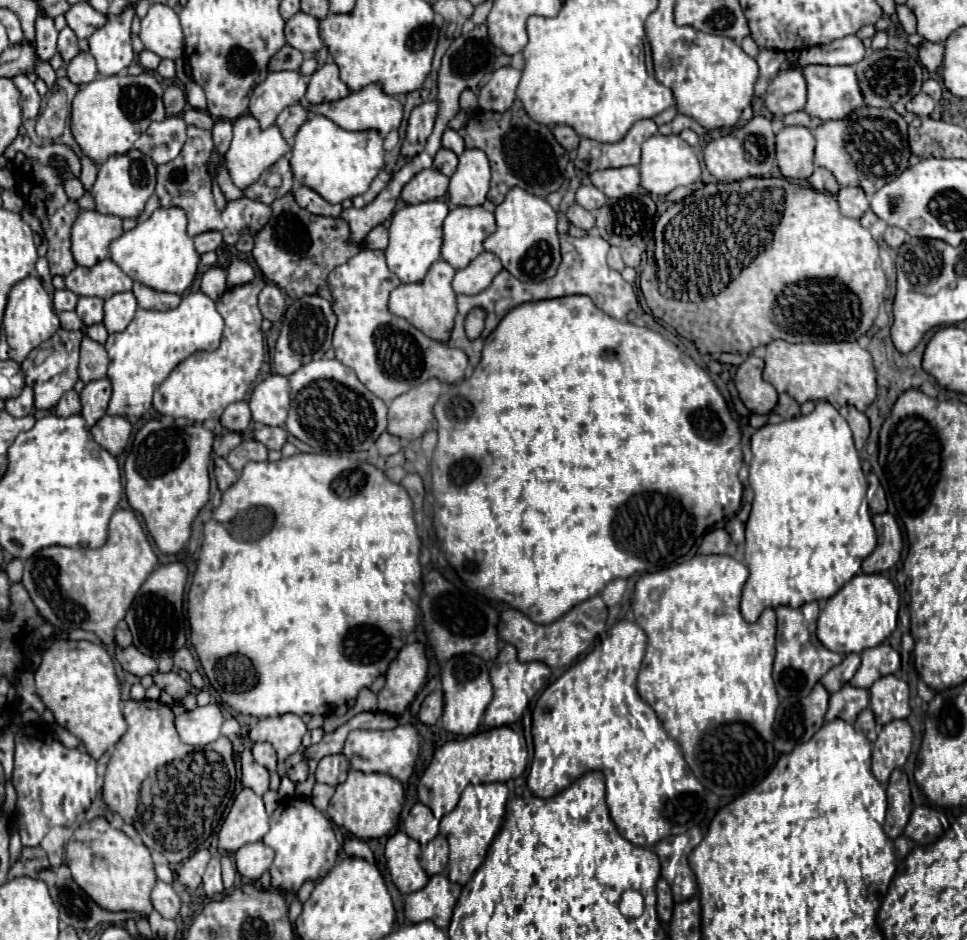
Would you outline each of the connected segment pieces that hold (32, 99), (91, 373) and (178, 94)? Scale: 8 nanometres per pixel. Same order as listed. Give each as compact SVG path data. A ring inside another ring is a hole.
M16 76L14 80L22 92L22 116L24 118L36 118L40 112L42 98L40 98L34 82L30 82L26 76Z
M86 336L82 340L82 348L80 348L80 366L78 366L80 380L92 382L92 380L104 378L106 370L108 370L108 362L110 360L108 360L104 346Z
M168 84L164 90L164 106L166 106L166 114L168 116L178 116L184 112L186 106L186 96L184 90L176 84Z

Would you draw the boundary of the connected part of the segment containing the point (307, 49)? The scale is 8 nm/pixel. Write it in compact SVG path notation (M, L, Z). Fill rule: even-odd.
M298 12L294 14L284 28L286 42L300 50L302 54L316 54L322 48L322 38L318 32L318 20L312 14Z

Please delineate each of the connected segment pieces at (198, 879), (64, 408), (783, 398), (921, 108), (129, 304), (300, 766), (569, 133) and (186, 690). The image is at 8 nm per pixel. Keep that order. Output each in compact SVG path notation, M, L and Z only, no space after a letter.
M198 850L178 870L178 882L184 884L188 890L196 890L202 884L202 874L206 870L208 860L210 860L210 852L208 850Z
M76 390L66 392L60 402L56 404L56 414L58 416L72 416L72 414L80 414L82 412L82 404L80 404L80 396Z
M780 394L780 400L778 400L774 412L780 414L782 418L794 418L794 416L800 414L800 404L798 404L792 396L788 396L788 394Z
M920 92L918 96L914 96L914 98L906 104L906 110L912 112L912 114L916 114L916 116L928 116L928 114L932 114L934 106L936 106L934 100L932 100L928 94Z
M122 292L122 294L110 296L104 304L104 326L106 326L106 330L110 334L122 332L132 322L136 310L138 310L138 304L136 304L136 298L132 292Z
M300 760L298 764L294 764L294 766L290 768L288 776L290 776L290 780L296 782L296 784L298 784L298 782L304 782L306 776L308 776L308 764L306 764L306 760Z
M554 126L552 134L566 150L576 150L576 144L580 142L580 136L570 126Z
M156 672L156 674L154 674L154 682L156 682L162 690L166 690L166 692L174 698L174 702L184 700L184 698L190 694L190 682L186 682L184 678L180 678L180 676L174 674L174 672L168 672L168 674Z

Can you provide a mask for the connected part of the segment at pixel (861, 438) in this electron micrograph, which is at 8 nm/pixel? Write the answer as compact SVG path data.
M852 406L840 408L840 414L848 420L848 424L850 424L850 428L852 428L856 450L862 450L864 444L866 444L866 440L868 440L868 434L870 434L868 418L866 418L862 412L858 412L856 408L852 408Z

